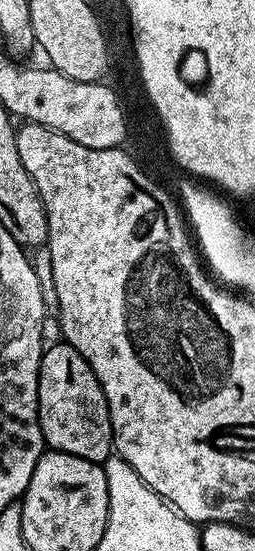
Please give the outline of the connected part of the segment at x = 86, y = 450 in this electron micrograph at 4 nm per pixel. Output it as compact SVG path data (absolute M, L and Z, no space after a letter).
M61 342L42 353L38 375L38 421L47 449L76 454L76 458L84 458L94 464L102 464L112 455L114 431L110 425L110 411L104 398L104 390L96 374L92 374L92 366L84 362L82 355L71 344Z

